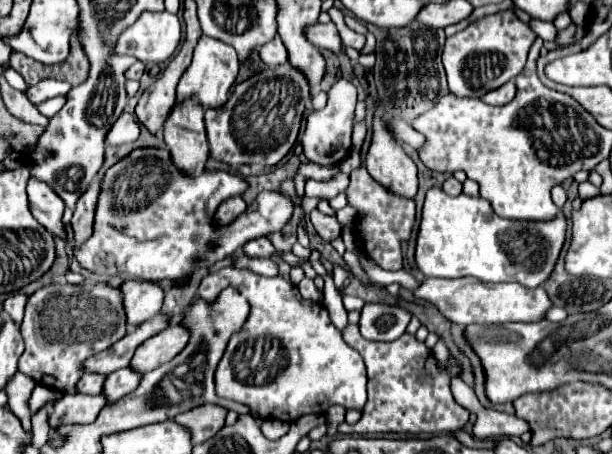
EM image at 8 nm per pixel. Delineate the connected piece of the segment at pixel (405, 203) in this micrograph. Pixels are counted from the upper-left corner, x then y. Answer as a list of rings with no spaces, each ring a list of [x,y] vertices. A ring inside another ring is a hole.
[[[364,167],[350,173],[350,185],[346,189],[346,197],[348,205],[356,209],[356,235],[362,237],[358,241],[364,255],[370,257],[382,269],[398,271],[402,267],[402,243],[410,239],[416,219],[414,201],[396,197],[390,191],[386,191],[368,175]]]

